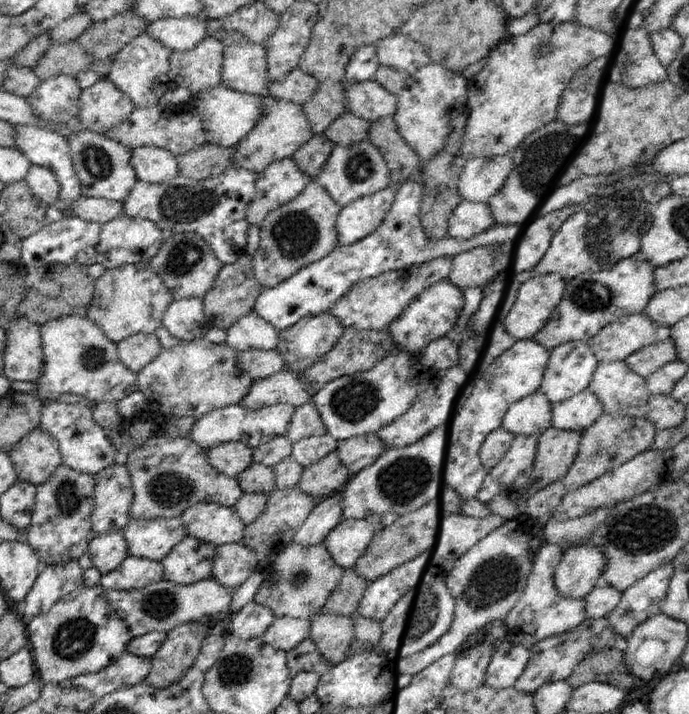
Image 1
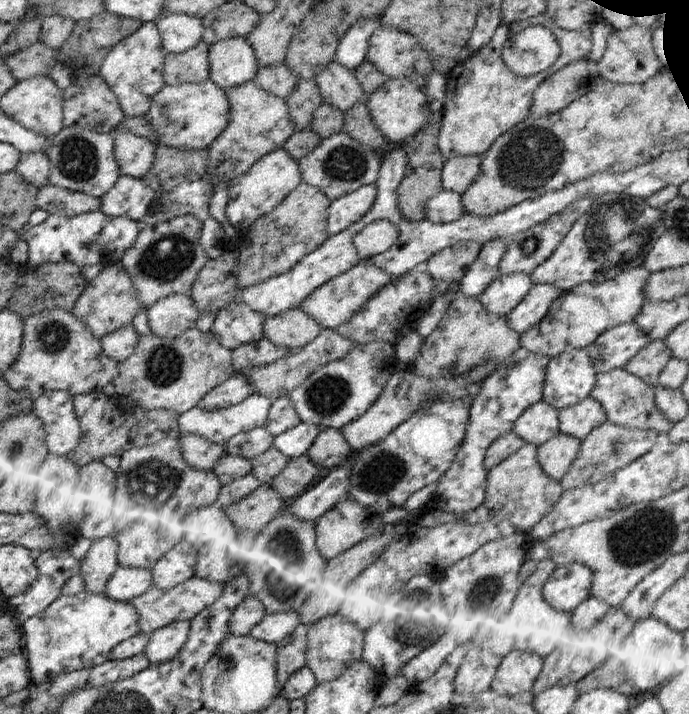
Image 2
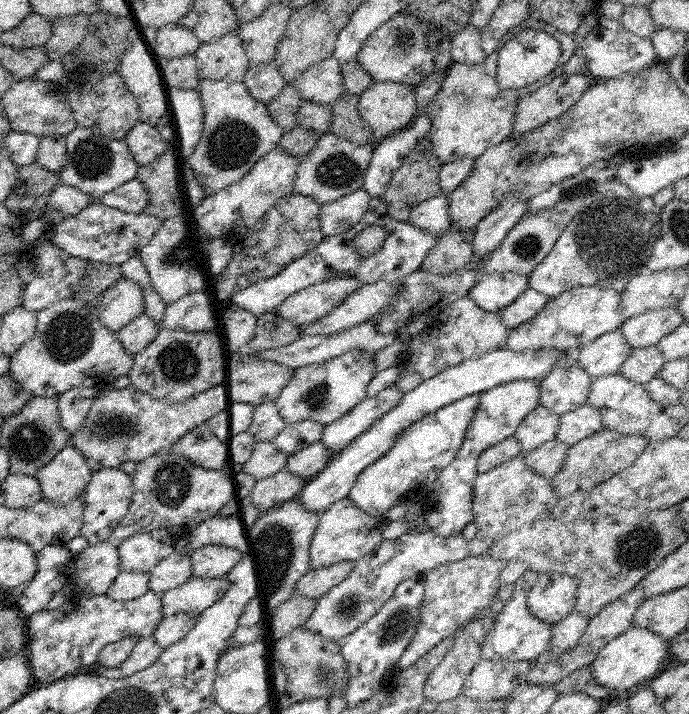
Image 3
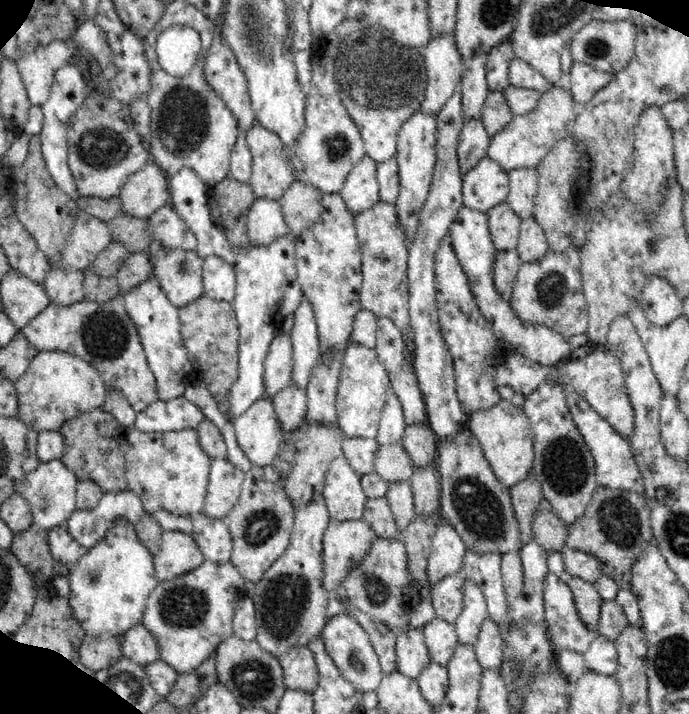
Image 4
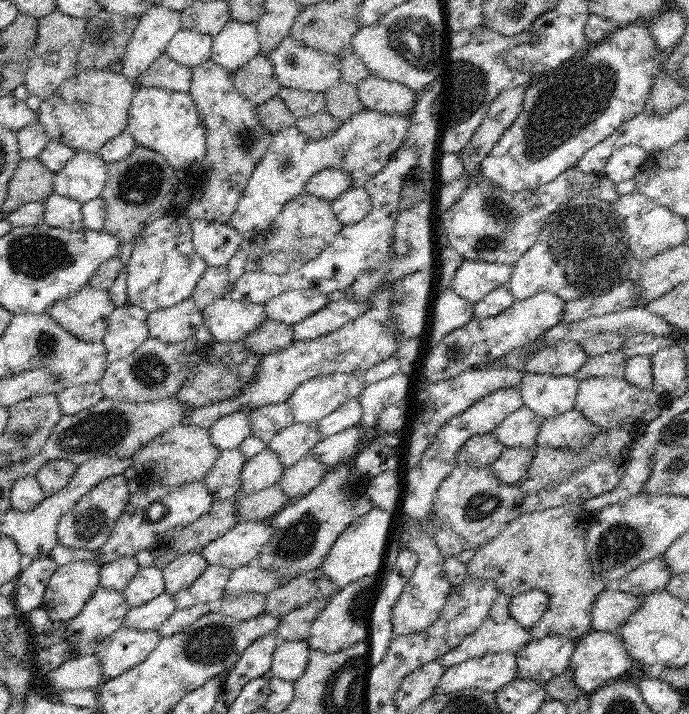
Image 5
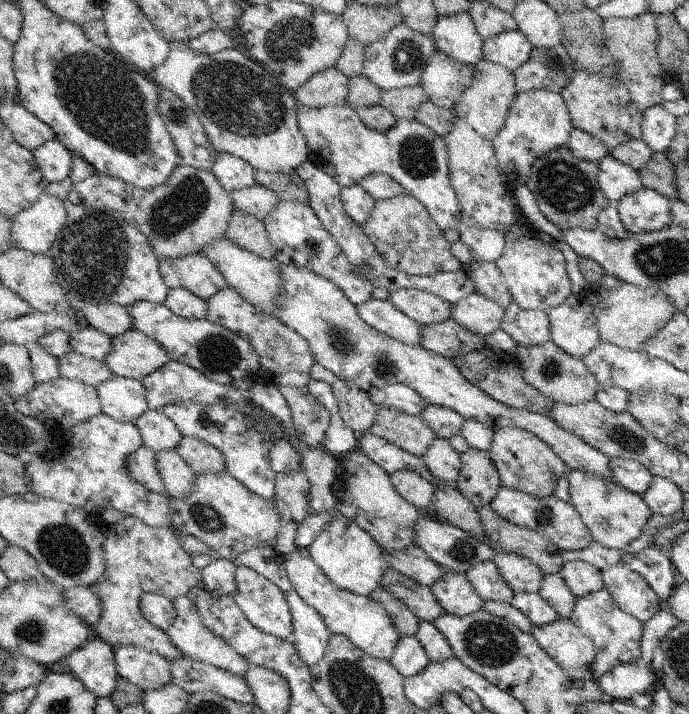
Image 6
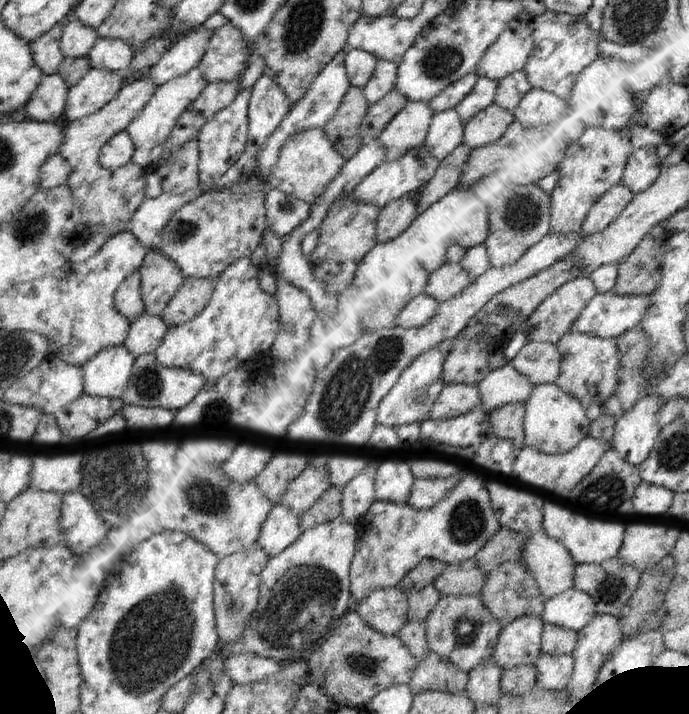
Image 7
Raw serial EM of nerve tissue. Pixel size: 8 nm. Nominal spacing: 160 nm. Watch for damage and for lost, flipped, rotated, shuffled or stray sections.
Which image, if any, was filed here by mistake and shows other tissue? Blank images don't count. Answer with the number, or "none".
none

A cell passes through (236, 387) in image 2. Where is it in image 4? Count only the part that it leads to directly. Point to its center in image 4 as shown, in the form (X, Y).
(290, 600)

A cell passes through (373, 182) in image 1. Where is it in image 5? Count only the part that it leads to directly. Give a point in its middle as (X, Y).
(330, 184)

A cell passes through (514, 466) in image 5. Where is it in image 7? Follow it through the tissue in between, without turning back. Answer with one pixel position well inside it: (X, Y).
(158, 277)

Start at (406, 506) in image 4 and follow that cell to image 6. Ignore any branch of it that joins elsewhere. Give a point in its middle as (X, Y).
(439, 459)

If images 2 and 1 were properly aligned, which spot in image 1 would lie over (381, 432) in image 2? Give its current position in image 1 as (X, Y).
(398, 437)

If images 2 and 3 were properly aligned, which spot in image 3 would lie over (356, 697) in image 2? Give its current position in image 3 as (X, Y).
(334, 701)

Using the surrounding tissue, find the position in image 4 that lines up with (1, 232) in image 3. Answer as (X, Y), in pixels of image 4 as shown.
(60, 605)

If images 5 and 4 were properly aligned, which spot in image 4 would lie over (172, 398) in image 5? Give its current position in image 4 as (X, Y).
(288, 533)

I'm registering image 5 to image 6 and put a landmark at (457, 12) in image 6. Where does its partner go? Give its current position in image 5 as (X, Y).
(234, 12)

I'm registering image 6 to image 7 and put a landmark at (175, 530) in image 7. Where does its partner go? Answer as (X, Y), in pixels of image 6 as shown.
(137, 190)

